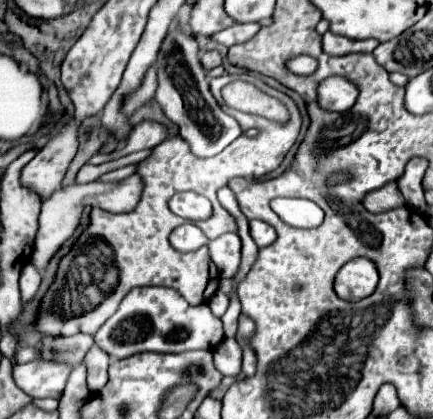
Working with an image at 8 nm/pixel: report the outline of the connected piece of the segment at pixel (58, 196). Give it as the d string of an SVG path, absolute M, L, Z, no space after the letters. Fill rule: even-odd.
M130 175L122 181L92 181L86 185L68 185L68 187L60 187L58 191L54 191L48 199L42 201L42 213L40 213L40 229L36 235L36 243L34 243L34 253L32 253L32 263L34 267L42 273L46 269L46 265L50 263L50 259L60 251L60 247L74 235L74 231L80 225L80 217L82 217L82 207L92 205L92 207L100 207L106 209L110 213L124 213L124 211L132 211L140 197L142 197L142 177L140 175Z

